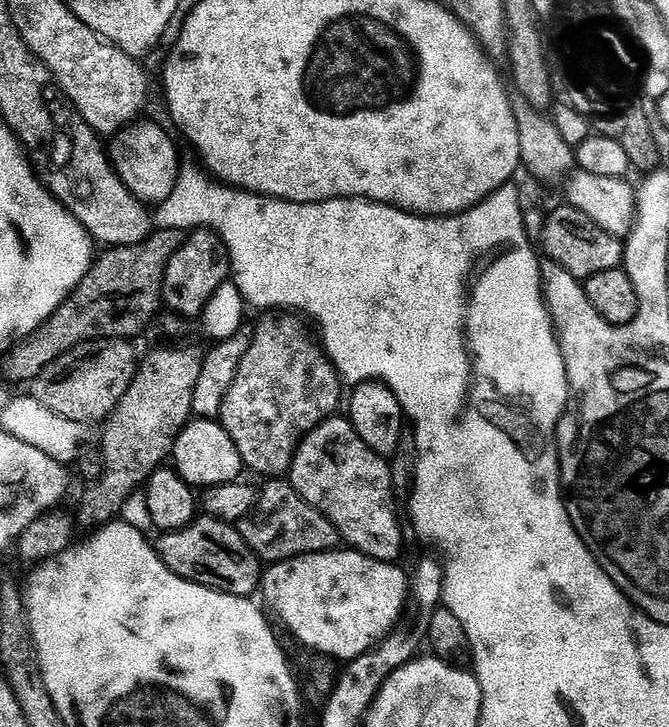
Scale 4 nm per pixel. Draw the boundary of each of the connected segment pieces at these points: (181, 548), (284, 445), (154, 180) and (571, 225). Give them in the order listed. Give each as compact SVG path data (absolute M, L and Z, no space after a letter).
M204 514L182 530L165 532L155 538L154 547L160 561L174 574L178 574L178 578L231 596L252 598L255 592L257 595L262 584L262 561L252 553L239 527Z
M276 310L261 316L264 317L255 321L252 329L250 350L246 350L246 358L242 358L242 366L238 366L238 374L234 374L234 382L222 402L218 422L226 434L234 438L234 446L238 446L238 454L242 454L242 462L249 473L257 472L263 478L280 478L291 469L300 441L305 440L323 420L333 419L339 408L341 411L342 381L332 359L324 353L321 341L308 333L303 324L305 321L299 315Z
M133 123L111 137L110 159L120 180L133 194L149 206L158 206L170 198L178 182L182 157L176 153L176 144L168 137L166 129L156 124L140 123Z
M563 207L556 208L543 217L544 227L538 244L542 252L544 247L543 255L547 259L562 266L566 274L581 282L589 280L594 274L602 274L602 270L614 270L625 263L623 261L625 241L621 237L606 234L602 226L594 226L594 222L590 222L590 218L586 218L586 214L582 214L577 208Z

